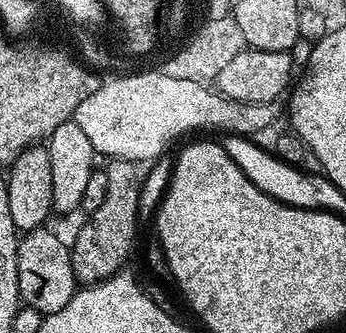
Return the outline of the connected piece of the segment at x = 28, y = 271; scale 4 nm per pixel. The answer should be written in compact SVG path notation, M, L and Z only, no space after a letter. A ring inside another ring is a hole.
M48 227L32 229L20 237L20 246L16 254L21 302L27 308L36 309L45 315L62 311L62 307L70 303L78 288L69 242L63 241L58 234L51 233Z

